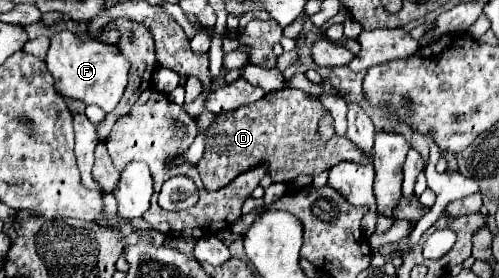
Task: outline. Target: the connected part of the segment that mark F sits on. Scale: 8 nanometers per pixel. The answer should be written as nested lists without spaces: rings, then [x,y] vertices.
[[[68,30],[58,32],[52,38],[46,56],[46,66],[54,78],[54,88],[60,96],[82,100],[86,106],[96,104],[104,112],[112,112],[118,106],[126,90],[128,70],[130,70],[130,62],[120,54],[118,48],[114,52],[112,46],[100,40],[80,40]]]

